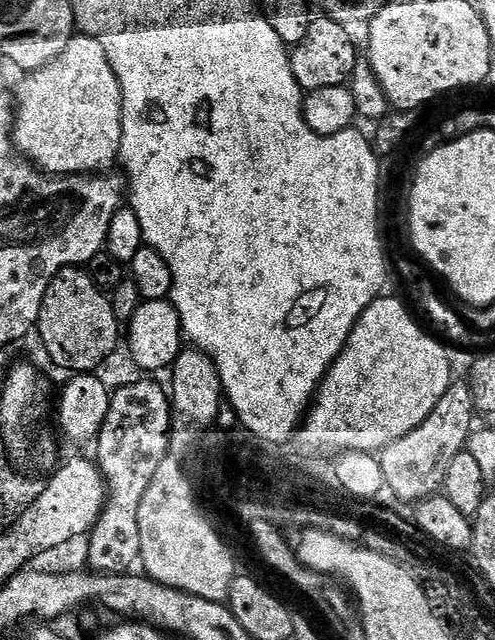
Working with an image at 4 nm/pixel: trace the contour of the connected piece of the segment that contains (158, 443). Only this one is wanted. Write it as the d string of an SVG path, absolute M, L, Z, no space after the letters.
M141 379L112 393L108 415L96 438L98 469L106 480L106 506L94 530L88 534L89 568L93 572L125 573L139 564L142 556L140 499L144 499L156 467L160 467L169 454L171 428L170 394L151 379Z

